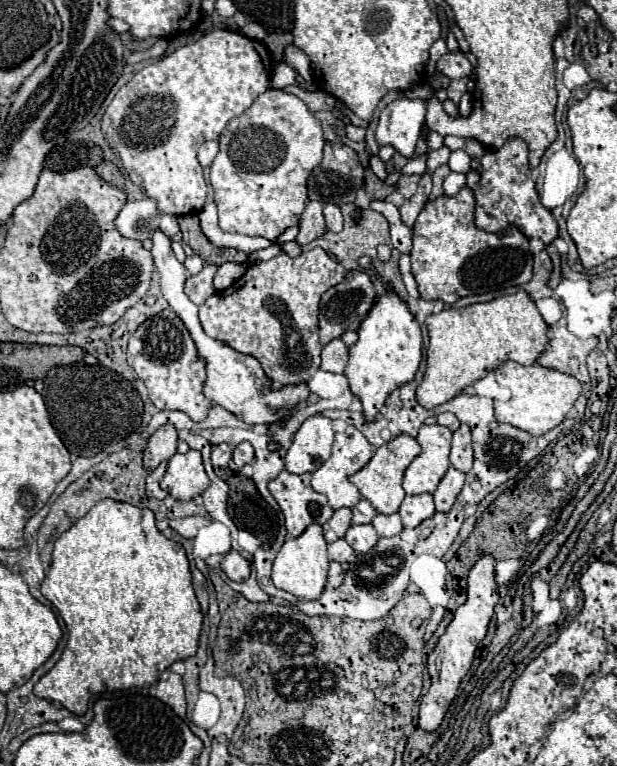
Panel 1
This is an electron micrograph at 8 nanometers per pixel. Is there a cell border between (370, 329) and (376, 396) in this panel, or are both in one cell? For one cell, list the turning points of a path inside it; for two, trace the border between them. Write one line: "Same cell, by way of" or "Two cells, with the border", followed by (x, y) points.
Same cell, by way of (368, 365), (374, 388), (372, 396)

